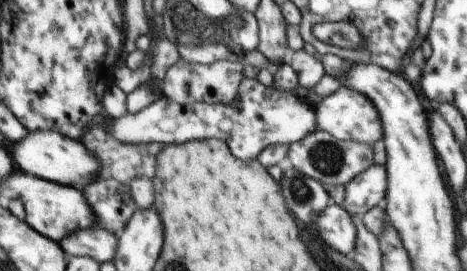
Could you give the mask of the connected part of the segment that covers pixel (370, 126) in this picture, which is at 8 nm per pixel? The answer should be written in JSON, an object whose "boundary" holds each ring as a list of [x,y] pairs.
{"boundary":[[[340,86],[332,95],[315,105],[317,129],[327,131],[337,140],[354,140],[360,143],[374,145],[383,139],[381,115],[374,102],[350,87]]]}

